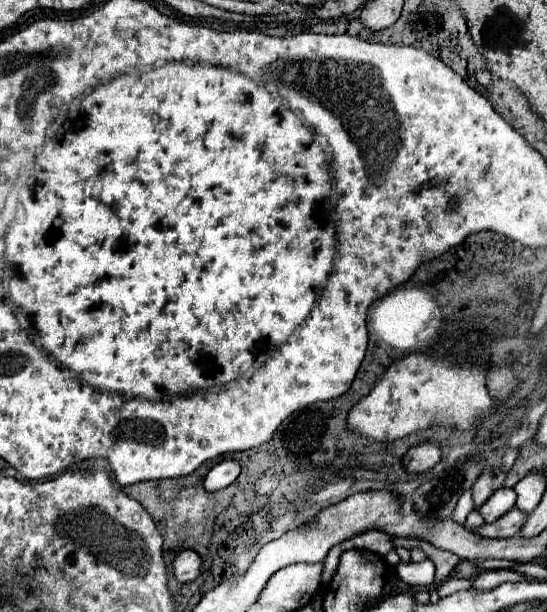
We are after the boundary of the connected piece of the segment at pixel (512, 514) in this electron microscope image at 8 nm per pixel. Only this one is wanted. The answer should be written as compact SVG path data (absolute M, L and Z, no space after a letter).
M513 507L509 513L505 513L501 519L497 519L497 523L483 525L475 533L481 537L491 537L491 539L507 539L507 537L517 535L517 531L523 527L525 519L527 519L527 513Z

